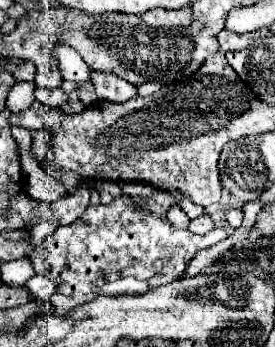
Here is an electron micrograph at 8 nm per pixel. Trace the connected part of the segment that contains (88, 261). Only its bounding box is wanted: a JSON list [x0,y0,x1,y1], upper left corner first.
[31,198,227,316]

